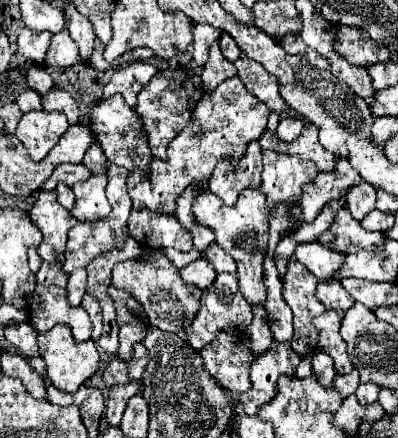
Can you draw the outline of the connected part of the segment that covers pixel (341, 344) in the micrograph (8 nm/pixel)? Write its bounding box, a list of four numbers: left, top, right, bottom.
[314,310,354,374]

